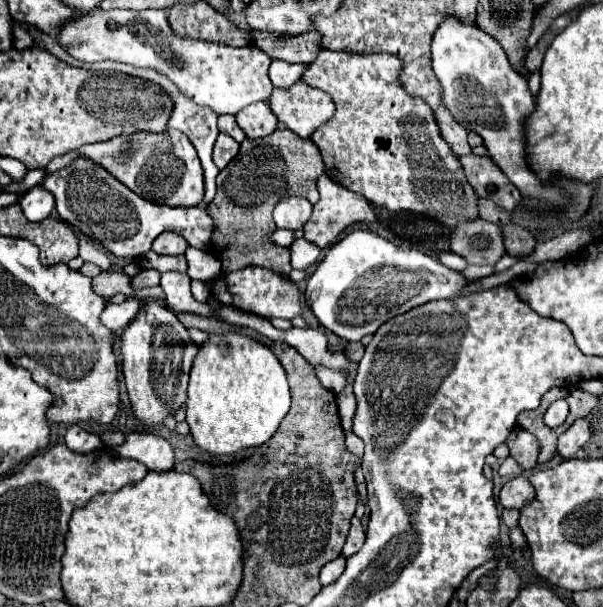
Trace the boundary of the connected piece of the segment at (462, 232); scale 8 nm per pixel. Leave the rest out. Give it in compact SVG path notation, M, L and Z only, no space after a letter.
M463 221L451 233L451 249L473 265L495 265L505 255L503 233L489 221Z

